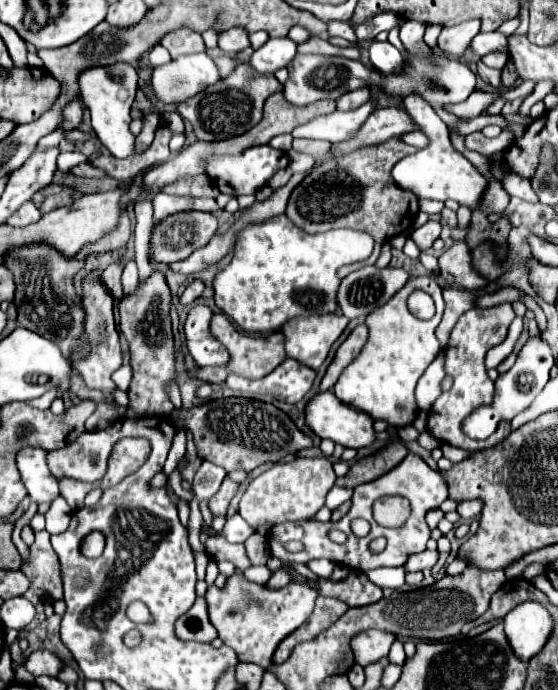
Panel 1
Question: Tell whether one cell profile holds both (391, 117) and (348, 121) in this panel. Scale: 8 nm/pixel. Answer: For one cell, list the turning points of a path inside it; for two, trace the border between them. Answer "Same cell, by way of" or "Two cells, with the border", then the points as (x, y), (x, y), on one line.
Two cells, with the border (333, 143), (347, 142), (349, 139), (355, 138), (356, 134), (360, 132), (362, 126), (364, 125), (364, 122), (366, 122), (368, 116), (373, 111)

